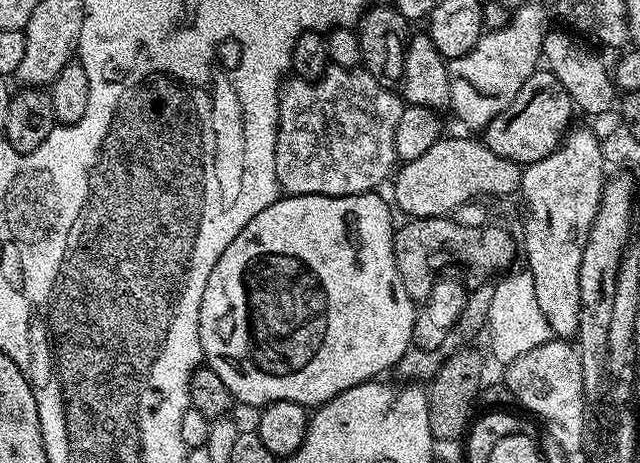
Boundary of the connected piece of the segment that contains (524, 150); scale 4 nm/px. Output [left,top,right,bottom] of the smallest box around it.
[482,67,574,167]

